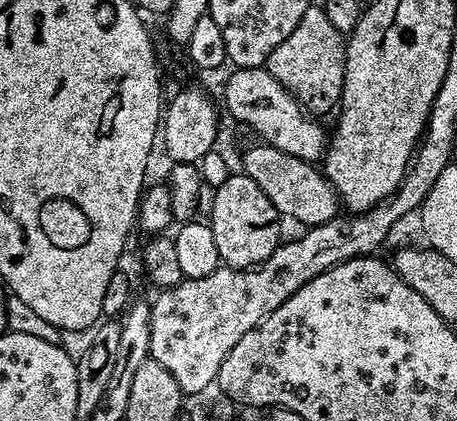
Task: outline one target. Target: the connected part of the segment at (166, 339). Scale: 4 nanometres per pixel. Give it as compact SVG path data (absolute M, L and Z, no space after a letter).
M208 275L205 278L183 279L173 288L163 289L160 297L151 301L150 310L151 359L162 362L162 366L170 370L174 382L178 382L183 392L189 395L215 383L226 354L247 333L242 330L242 314L238 314L238 318L230 314L230 320L226 320L228 314L216 306L218 300L214 300L204 286L198 288L200 282L206 284Z

